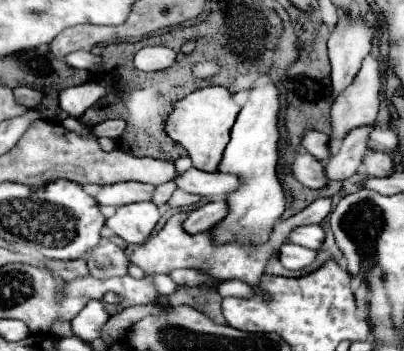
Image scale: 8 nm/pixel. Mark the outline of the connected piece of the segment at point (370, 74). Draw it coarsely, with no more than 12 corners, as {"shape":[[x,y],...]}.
{"shape":[[365,57],[331,105],[329,149],[375,123],[381,67]]}

